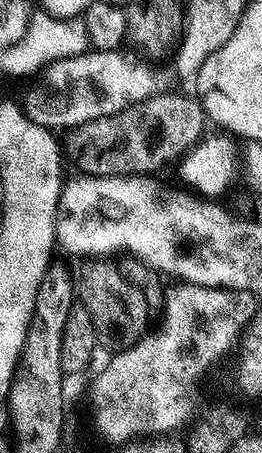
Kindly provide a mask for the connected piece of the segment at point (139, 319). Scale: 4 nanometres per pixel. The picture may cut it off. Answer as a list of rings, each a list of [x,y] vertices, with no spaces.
[[[88,257],[83,260],[80,267],[80,276],[75,276],[74,287],[78,292],[79,306],[85,307],[90,313],[90,321],[94,321],[96,337],[101,348],[109,347],[109,352],[125,351],[128,347],[133,347],[149,330],[148,314],[150,308],[146,297],[126,277],[122,277],[119,266],[115,262],[109,261],[104,257]]]

